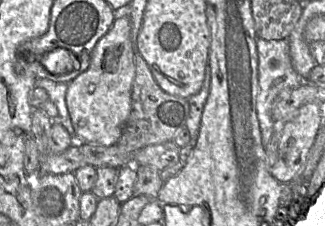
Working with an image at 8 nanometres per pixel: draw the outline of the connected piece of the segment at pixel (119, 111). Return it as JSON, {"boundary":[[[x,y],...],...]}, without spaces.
{"boundary":[[[118,17],[93,48],[88,69],[68,84],[68,111],[75,132],[85,143],[100,146],[118,143],[131,112],[135,75],[131,23],[127,17]]]}

